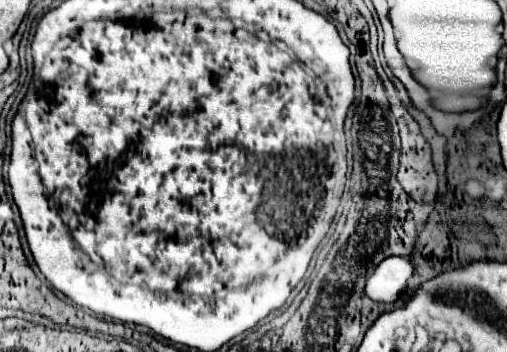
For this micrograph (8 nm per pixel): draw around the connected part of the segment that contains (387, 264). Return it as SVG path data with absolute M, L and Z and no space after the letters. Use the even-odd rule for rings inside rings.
M403 256L385 258L375 268L371 278L367 278L365 294L375 302L395 302L405 290L405 284L411 274L413 274L413 266L409 264L407 258Z

